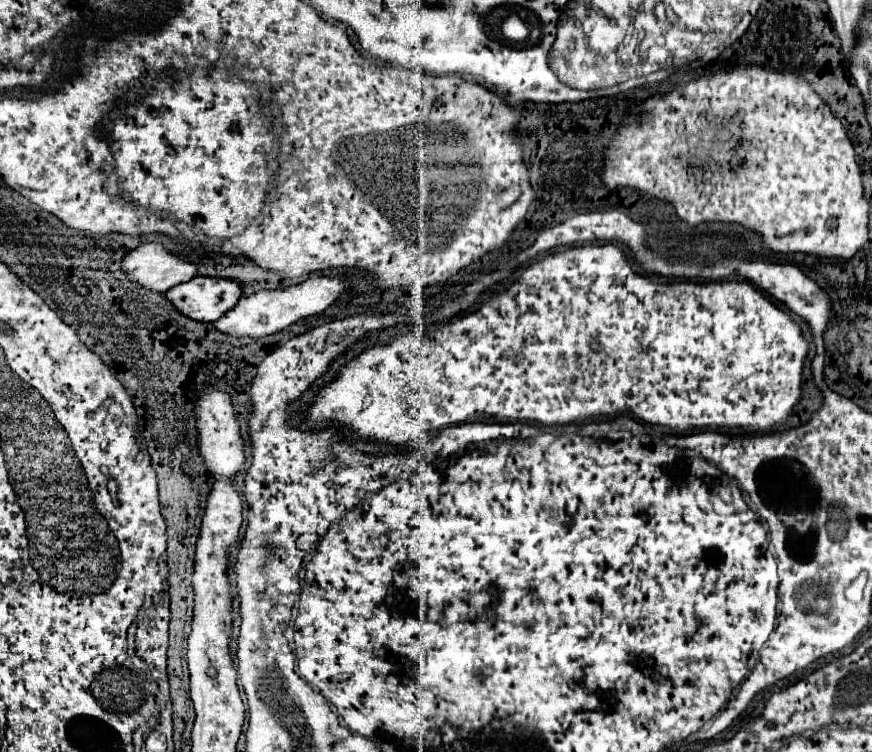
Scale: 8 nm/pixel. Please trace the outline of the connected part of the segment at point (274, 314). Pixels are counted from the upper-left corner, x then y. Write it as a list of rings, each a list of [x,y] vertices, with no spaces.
[[[314,274],[300,284],[292,284],[292,286],[284,286],[284,288],[276,288],[276,290],[260,290],[252,296],[242,298],[228,314],[224,314],[224,318],[214,322],[214,326],[220,332],[230,334],[230,336],[250,336],[250,338],[268,336],[268,334],[284,330],[286,326],[290,326],[290,324],[294,324],[302,318],[320,314],[346,290],[348,290],[348,278],[346,276]]]

